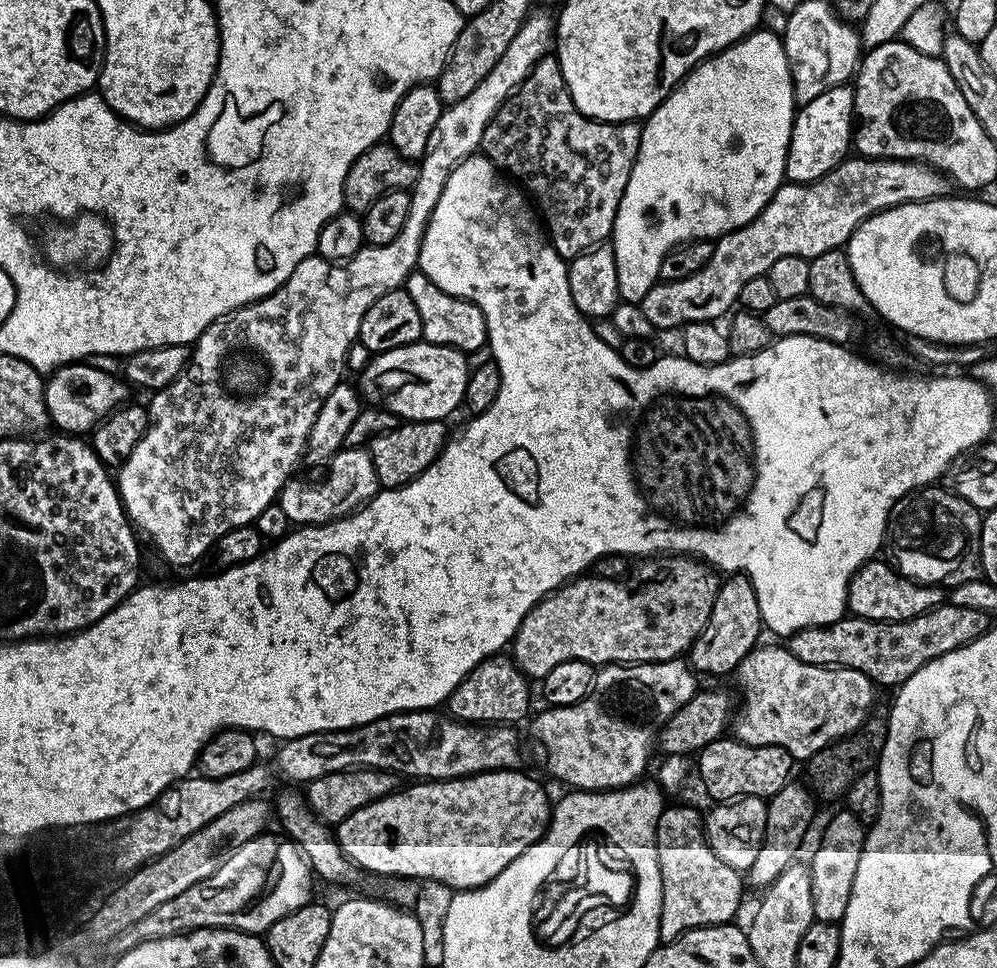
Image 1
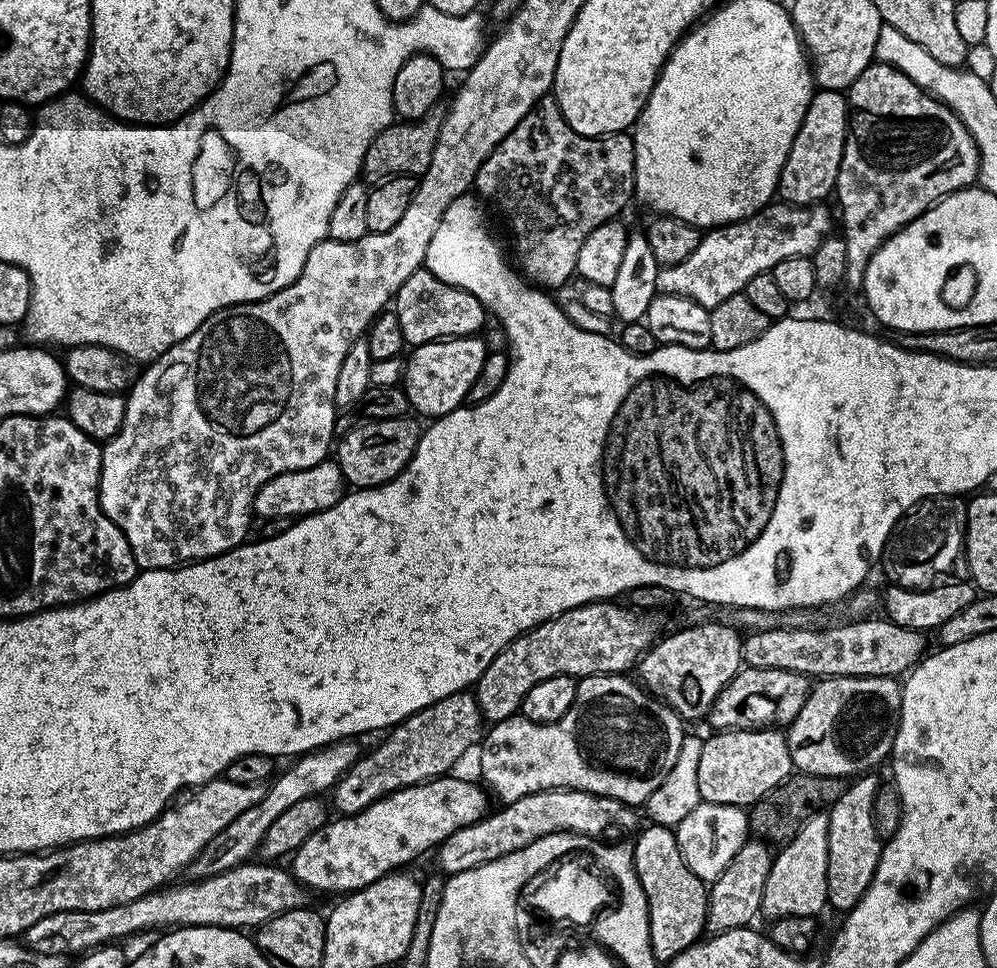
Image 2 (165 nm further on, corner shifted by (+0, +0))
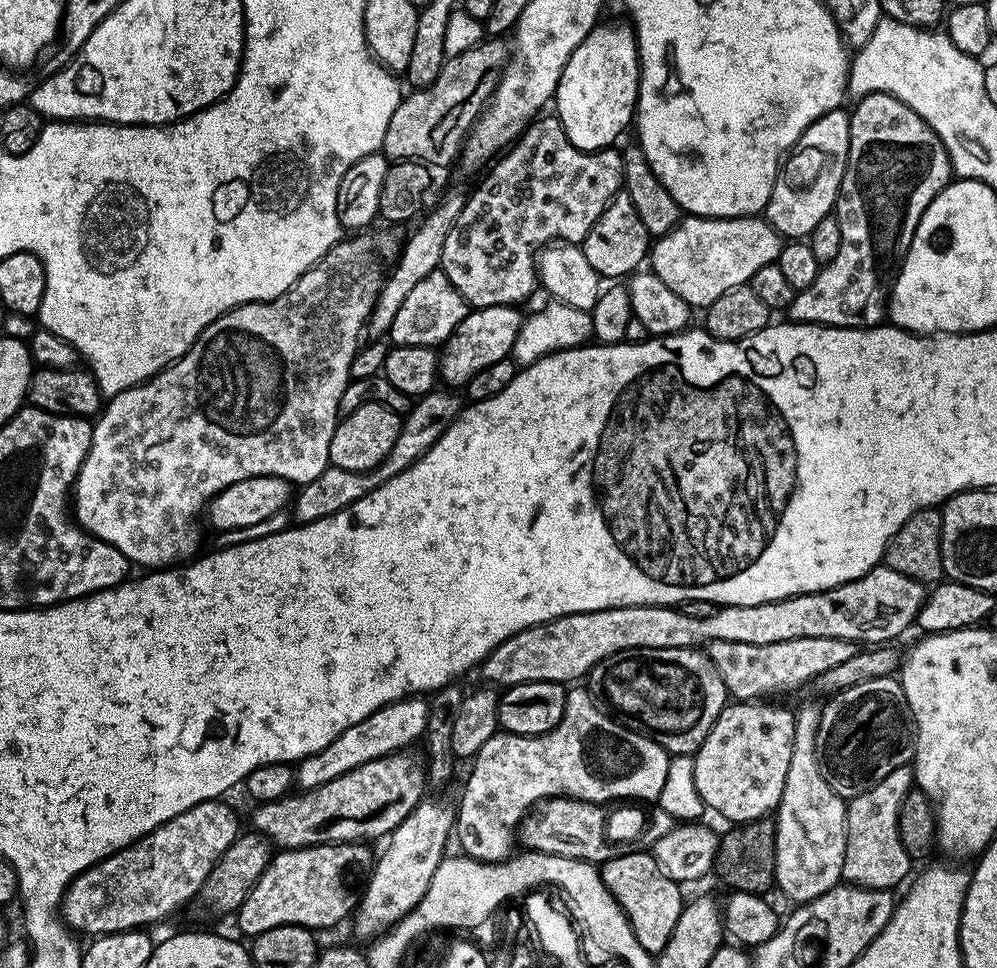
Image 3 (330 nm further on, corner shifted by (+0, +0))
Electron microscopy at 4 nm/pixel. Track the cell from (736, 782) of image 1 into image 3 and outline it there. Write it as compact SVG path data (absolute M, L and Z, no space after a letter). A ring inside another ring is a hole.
M729 702L718 714L710 734L700 744L700 749L694 754L694 786L698 786L698 794L704 799L705 805L712 808L720 816L725 816L736 826L743 826L751 820L765 819L769 814L775 813L780 807L782 790L786 786L786 770L790 770L790 754L794 750L794 726L796 725L796 712L788 708L775 708L772 702Z

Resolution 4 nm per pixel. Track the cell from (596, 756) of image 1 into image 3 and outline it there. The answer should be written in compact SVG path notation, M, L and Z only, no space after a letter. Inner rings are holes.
M580 686L568 688L566 710L562 714L562 722L558 722L554 730L541 736L519 736L500 730L488 739L482 750L476 752L456 810L454 840L455 843L460 843L459 851L463 855L471 860L484 860L488 864L507 860L514 852L512 840L514 844L514 833L520 827L520 819L540 801L555 796L588 800L592 804L602 805L607 805L608 800L659 801L662 785L666 783L670 753L651 735L643 731L635 732L634 729L611 720L595 704L597 701L587 687L576 687Z

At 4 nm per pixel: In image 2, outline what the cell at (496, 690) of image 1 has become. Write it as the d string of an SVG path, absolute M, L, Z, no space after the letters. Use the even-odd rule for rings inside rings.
M468 690L450 694L410 714L410 718L385 735L388 737L369 756L361 755L331 789L331 807L336 807L340 816L353 816L399 788L425 784L427 780L451 773L468 748L475 749L481 743L485 731L486 721L475 695Z

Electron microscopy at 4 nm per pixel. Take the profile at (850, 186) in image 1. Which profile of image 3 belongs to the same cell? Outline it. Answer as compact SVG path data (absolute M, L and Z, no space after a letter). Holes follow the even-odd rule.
M688 214L670 234L651 245L650 270L693 309L705 310L727 291L747 285L762 266L775 264L784 245L780 233L759 215L705 218Z

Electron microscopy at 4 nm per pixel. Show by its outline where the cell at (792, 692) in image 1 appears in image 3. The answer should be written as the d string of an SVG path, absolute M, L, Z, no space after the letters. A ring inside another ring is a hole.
M892 676L874 678L870 682L858 682L858 686L844 688L835 693L828 705L820 708L820 725L816 735L816 756L820 759L820 769L826 782L844 801L852 800L858 794L878 786L890 770L898 766L912 764L916 755L912 711L908 709L906 694L899 679Z

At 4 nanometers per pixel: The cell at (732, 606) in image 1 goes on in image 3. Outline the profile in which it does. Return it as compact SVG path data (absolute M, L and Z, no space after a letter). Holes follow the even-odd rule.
M635 648L629 652L619 652L595 664L586 677L586 684L597 697L608 695L610 703L637 716L645 724L643 727L672 756L695 754L706 734L710 734L718 714L730 700L714 662L710 662L707 651L700 648Z

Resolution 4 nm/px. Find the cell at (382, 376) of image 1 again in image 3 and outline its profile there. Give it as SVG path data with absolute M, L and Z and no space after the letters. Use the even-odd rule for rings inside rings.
M510 304L472 308L442 345L442 351L439 353L439 379L443 383L445 380L448 384L464 386L470 378L474 378L474 374L478 374L478 370L486 370L486 366L494 366L494 362L509 359L514 338L518 338L518 330L524 324L524 316L520 311L519 307Z

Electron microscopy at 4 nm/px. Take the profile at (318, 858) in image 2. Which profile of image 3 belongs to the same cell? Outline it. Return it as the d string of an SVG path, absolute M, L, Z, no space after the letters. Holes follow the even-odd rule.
M367 843L319 844L305 848L277 851L266 866L262 878L250 890L234 920L240 923L248 938L261 936L274 926L302 926L313 930L332 928L349 919L354 908L354 896L344 881L347 868L367 869L373 863L374 852Z

